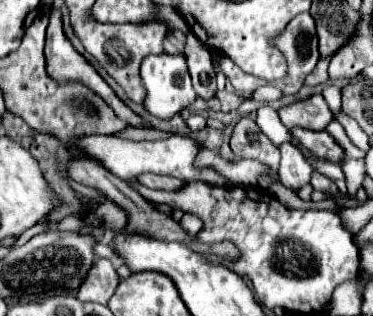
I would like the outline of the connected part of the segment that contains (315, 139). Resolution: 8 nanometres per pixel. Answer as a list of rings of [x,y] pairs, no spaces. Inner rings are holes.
[[[292,129],[292,133],[300,139],[302,145],[306,145],[314,155],[320,159],[326,159],[330,163],[338,163],[338,159],[344,159],[342,147],[334,141],[334,137],[326,131],[308,131],[308,129]]]

